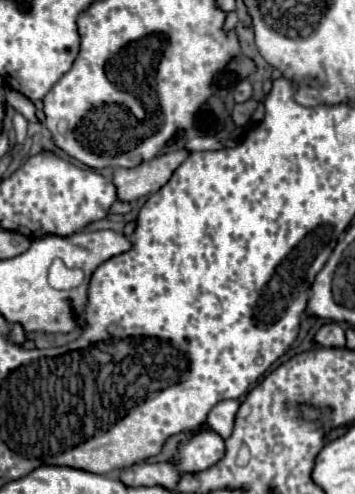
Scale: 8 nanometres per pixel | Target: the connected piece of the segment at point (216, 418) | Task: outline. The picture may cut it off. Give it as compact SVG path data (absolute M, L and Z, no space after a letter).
M223 400L219 402L207 416L207 426L217 432L221 438L229 438L233 432L233 422L235 422L235 414L239 410L239 402L237 400Z

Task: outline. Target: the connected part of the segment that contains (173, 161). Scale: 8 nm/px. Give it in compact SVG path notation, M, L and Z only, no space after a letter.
M187 150L169 152L143 162L135 168L117 168L113 172L113 184L117 188L117 198L123 202L137 200L157 192L173 174L173 170L187 158Z

